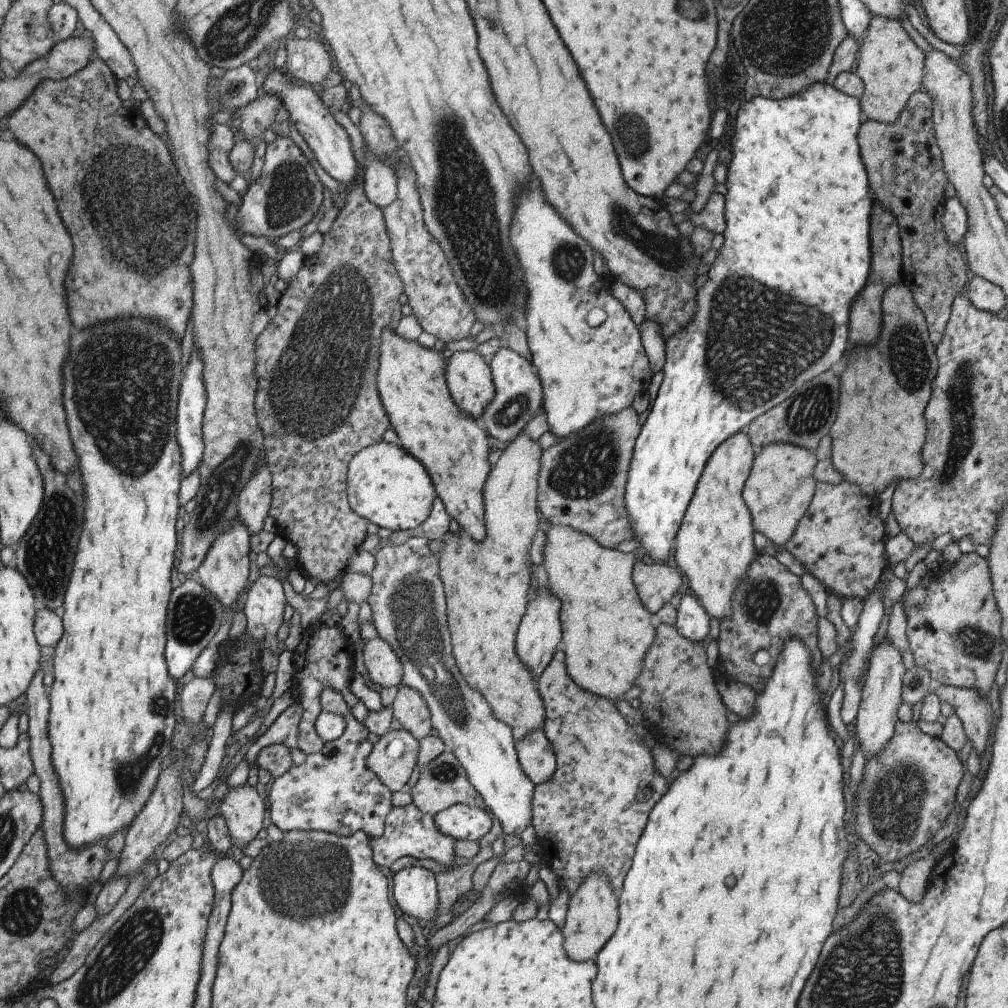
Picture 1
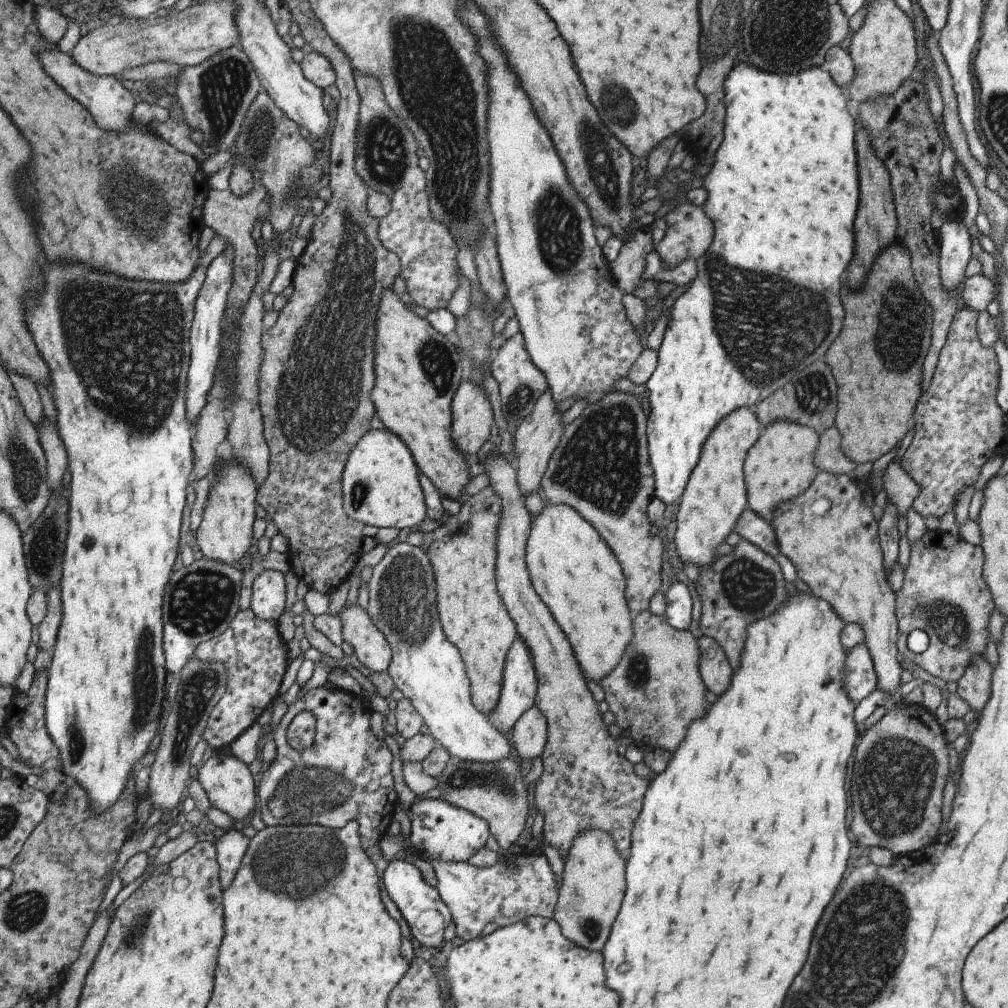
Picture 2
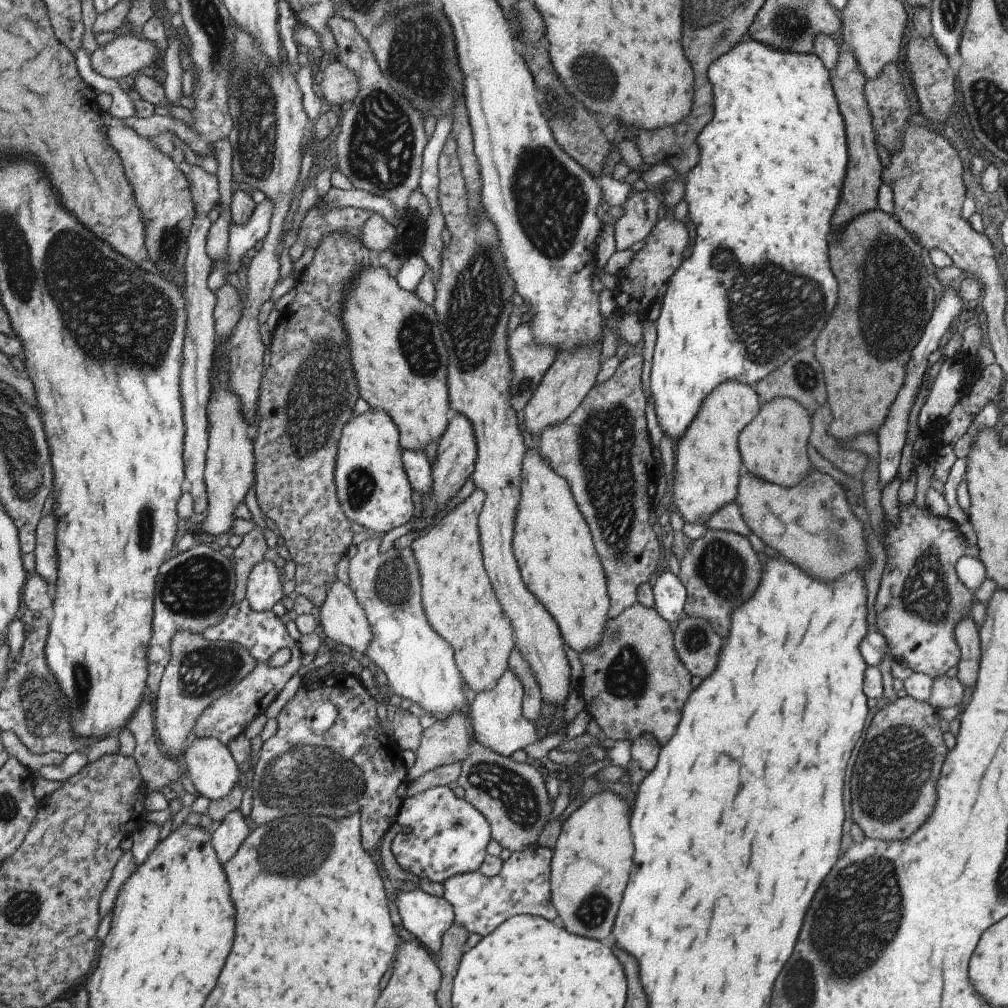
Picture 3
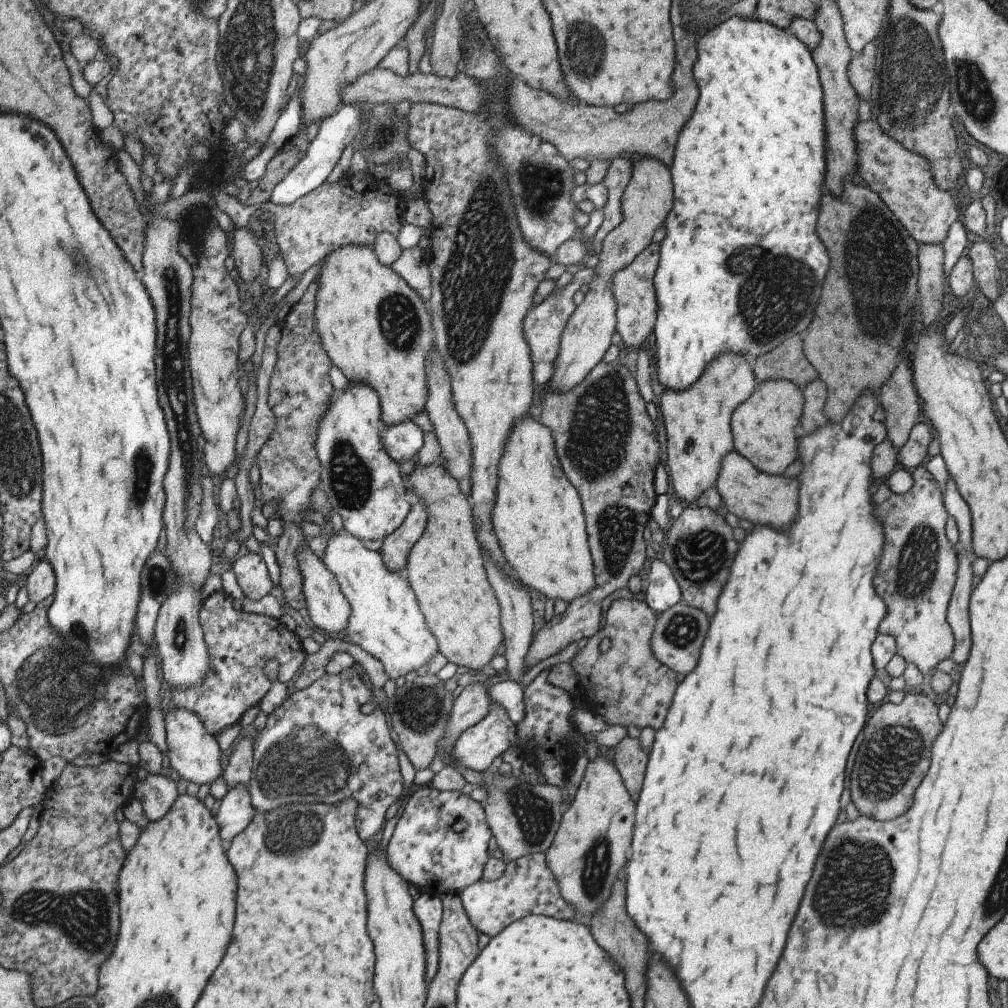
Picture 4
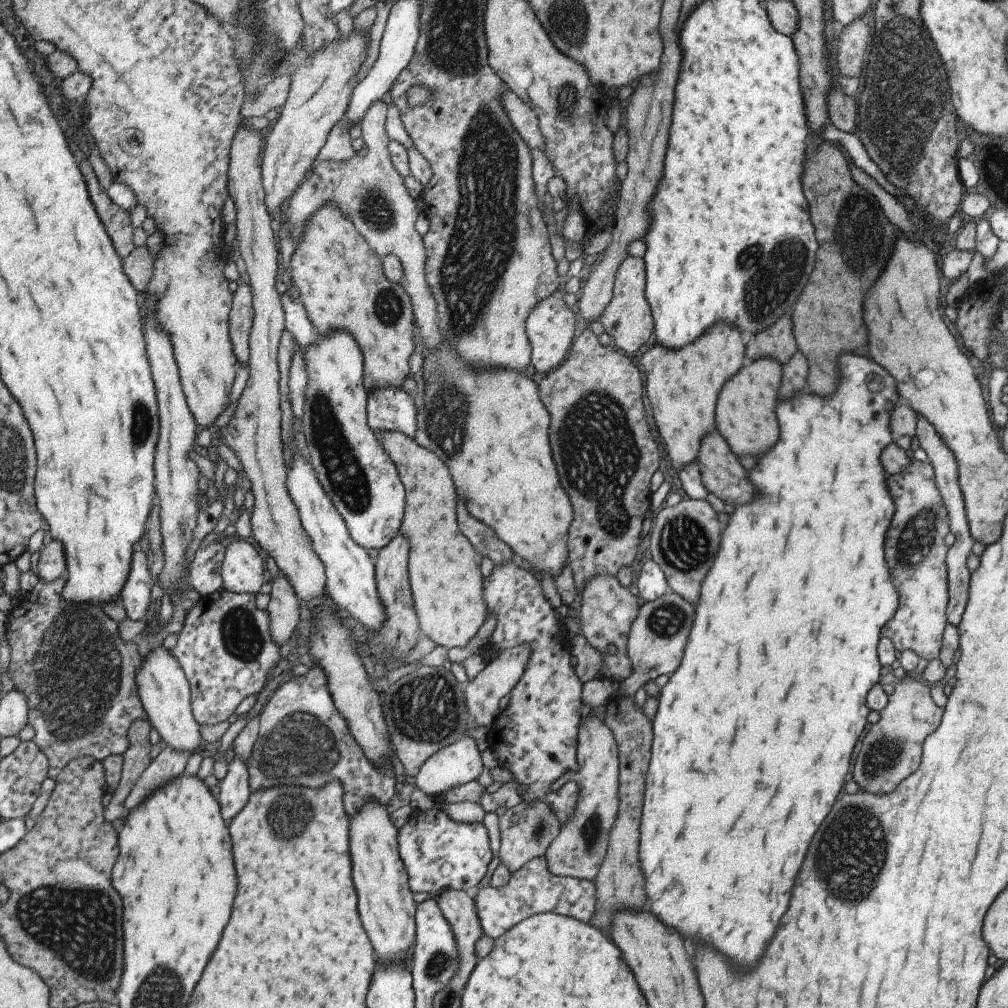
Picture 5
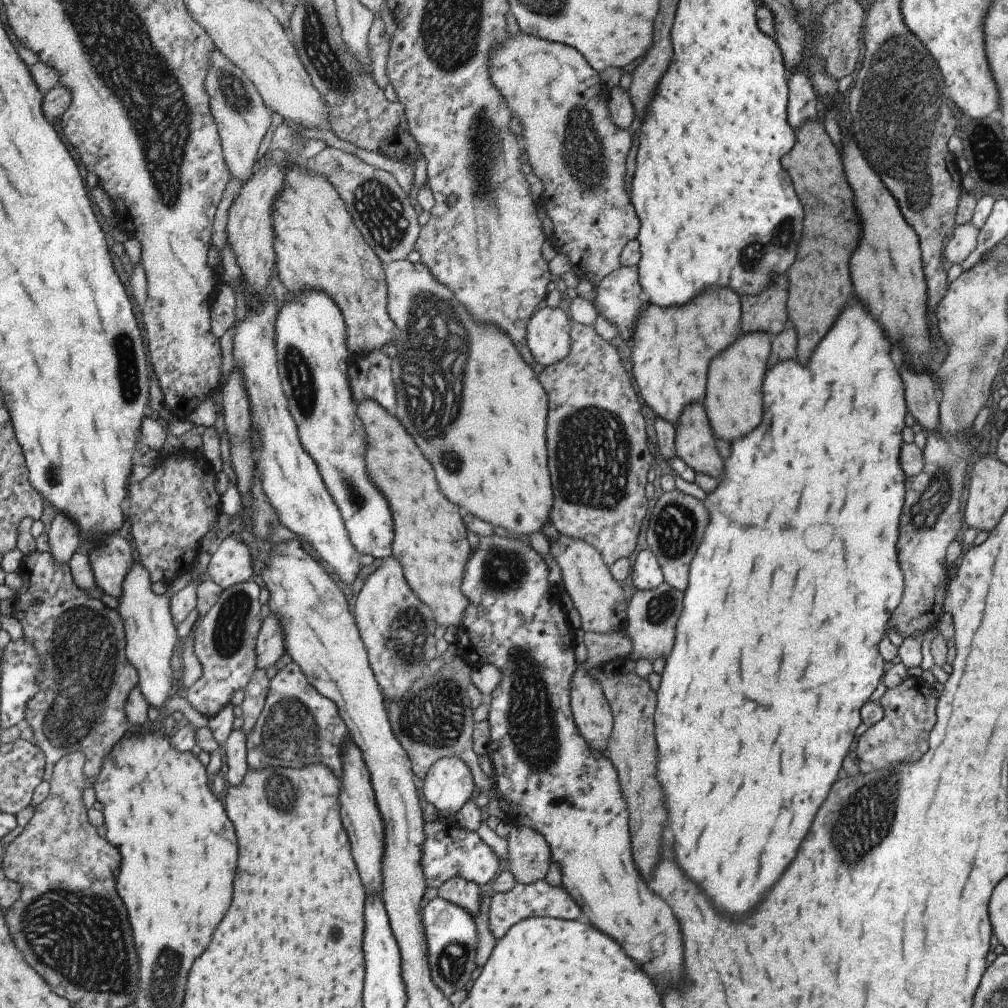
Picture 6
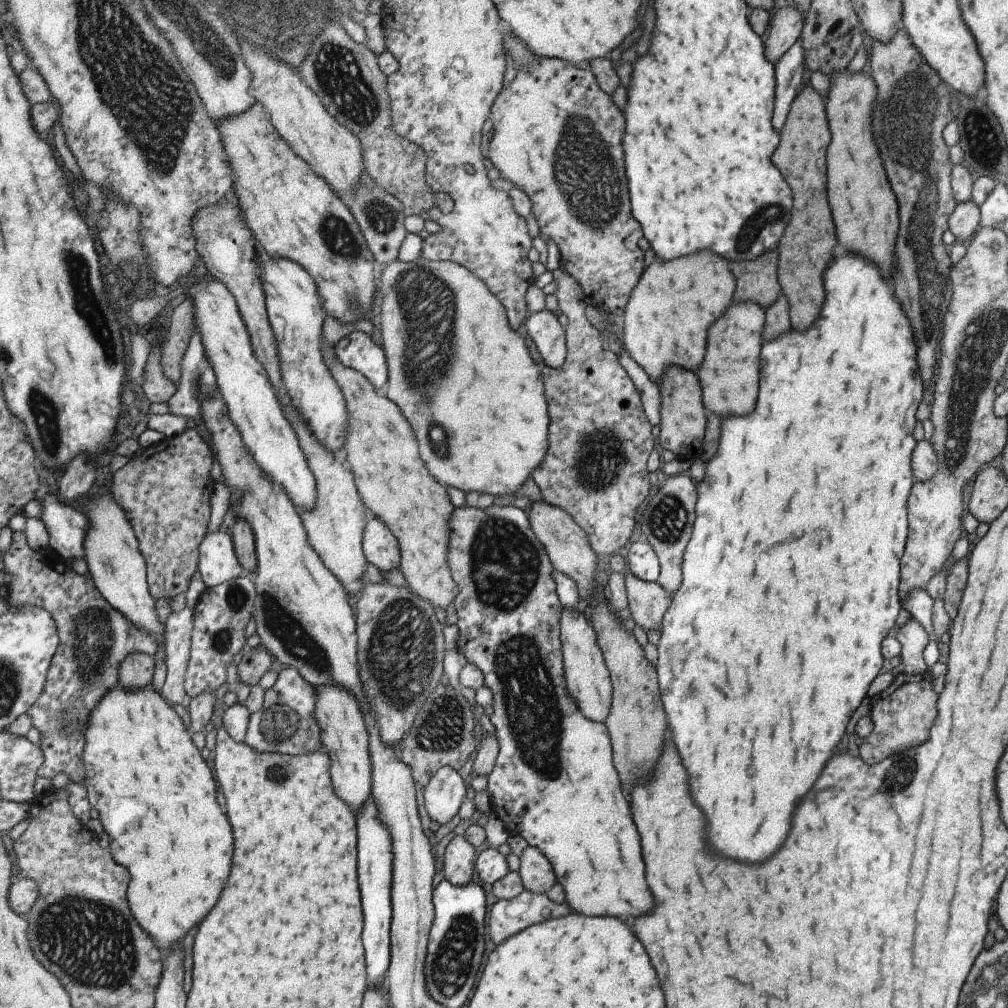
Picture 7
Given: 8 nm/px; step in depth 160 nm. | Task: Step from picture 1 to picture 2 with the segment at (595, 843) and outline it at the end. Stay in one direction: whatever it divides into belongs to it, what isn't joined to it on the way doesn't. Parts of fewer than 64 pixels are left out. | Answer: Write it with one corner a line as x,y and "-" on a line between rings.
495,447
491,448
491,454
487,456
487,458
482,457
481,461
485,464
484,472
487,474
488,478
488,486
494,490
494,493
497,497
499,497
500,502
500,513
498,516
498,521
496,522
496,535
495,535
495,562
494,562
494,574
495,574
495,584
497,584
497,594
501,596
501,602
503,602
503,606
505,606
505,610
507,610
507,614
509,614
509,618
513,620
513,624
515,624
515,632
517,632
517,636
519,636
520,641
527,647
528,653
530,654
530,659
532,660
532,665
535,671
536,676
536,691
534,696
534,705
543,713
543,716
546,718
546,729
547,729
547,740
541,754
542,756
542,767
543,771
541,772
541,776
538,778
536,784
532,784
533,787
533,798
534,798
534,811
539,811
543,813
543,824
542,824
542,836
543,841
547,845
555,846
558,849
558,853
560,858
564,859
564,854
568,849
568,846
571,844
572,838
581,831
585,829
599,829
607,834
611,835
611,838
615,841
615,846
619,851
619,854
626,860
629,858
629,847
630,847
630,832
637,818
637,815
640,811
640,806
642,805
643,794
647,790
647,779
641,779
639,776
635,775
632,770
632,764
623,756
617,755
617,748
615,746
615,741
611,739
606,732
606,728
609,726
605,726
601,723
601,714
597,712
596,704
597,702
593,701
591,698
591,694
587,690
586,683
585,683
585,676
581,676
582,672
579,670
579,665
575,658
573,658
573,652
571,652
571,646
569,646
569,642
565,640
565,635
561,630
559,630
559,626
554,621
554,618
551,616
549,609
539,600
539,596
537,593
531,588
531,584
529,584
529,577
527,569
525,568
525,560
523,560
523,546
525,546
526,538
528,535
528,530
530,527
530,518
529,513
525,509
525,502
524,494
519,490
518,482
516,481
516,470
514,469
514,464
509,463
507,459
503,457
501,453
496,450

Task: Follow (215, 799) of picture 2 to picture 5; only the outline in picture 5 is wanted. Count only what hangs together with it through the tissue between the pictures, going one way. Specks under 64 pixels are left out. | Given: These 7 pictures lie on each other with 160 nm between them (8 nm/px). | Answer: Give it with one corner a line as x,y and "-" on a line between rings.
157,646
149,652
149,656
143,660
139,672
137,672
137,684
141,690
141,699
143,708
149,714
150,722
156,729
162,740
167,742
167,746
187,752
189,756
197,754
197,742
199,742
199,732
197,732
197,721
194,718
193,708
190,702
190,690
186,676
183,674
183,668
179,660
171,654
171,648

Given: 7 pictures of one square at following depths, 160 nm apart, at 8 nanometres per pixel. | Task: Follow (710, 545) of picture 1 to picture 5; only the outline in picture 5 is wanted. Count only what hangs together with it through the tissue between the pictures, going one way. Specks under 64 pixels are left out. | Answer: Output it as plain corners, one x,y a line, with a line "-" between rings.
717,322
699,338
679,350
667,350
661,344
647,345
648,350
637,359
643,380
643,394
649,400
651,416
665,444
662,453
674,470
695,463
701,438
715,430
715,404
721,386
744,366
744,336
727,322

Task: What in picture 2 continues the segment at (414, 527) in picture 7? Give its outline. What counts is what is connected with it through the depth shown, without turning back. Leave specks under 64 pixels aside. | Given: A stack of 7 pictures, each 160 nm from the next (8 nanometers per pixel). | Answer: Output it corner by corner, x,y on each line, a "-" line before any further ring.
487,486
480,489
477,494
465,497
461,501
458,514
451,515
436,530
428,533
417,530
405,538
405,542
411,546
422,548
429,559
435,576
434,599
437,602
435,606
437,606
439,624
443,628
445,638
457,647
460,654
469,681
471,702
485,716
497,703
505,654
515,638
515,626
503,608
493,582
496,522
499,513
499,497
491,487

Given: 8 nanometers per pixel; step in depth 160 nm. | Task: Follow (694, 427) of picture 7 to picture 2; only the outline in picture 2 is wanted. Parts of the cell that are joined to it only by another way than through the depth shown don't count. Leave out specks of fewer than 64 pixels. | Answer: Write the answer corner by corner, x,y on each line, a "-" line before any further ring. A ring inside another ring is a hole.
819,471
801,494
775,505
770,519
766,521
776,538
778,552
789,559
797,578
805,582
811,594
826,600
844,624
853,622
862,628
864,645
871,655
876,674
876,688
893,690
899,685
902,671
899,659
895,656
898,650
894,594
889,589
884,573
878,526
871,516
871,500
867,500
863,488
848,475
-
819,498
828,498
827,510
823,514
813,514
813,506

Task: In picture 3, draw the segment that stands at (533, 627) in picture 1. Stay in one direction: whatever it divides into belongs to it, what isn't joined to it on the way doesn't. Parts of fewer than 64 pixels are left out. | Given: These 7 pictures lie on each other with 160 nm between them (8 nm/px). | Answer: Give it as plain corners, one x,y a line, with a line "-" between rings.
509,670
497,679
489,690
480,690
468,706
470,738
484,749
489,749
502,757
510,757
515,750
521,750
529,744
539,741
537,727
528,721
521,712
523,689
517,677

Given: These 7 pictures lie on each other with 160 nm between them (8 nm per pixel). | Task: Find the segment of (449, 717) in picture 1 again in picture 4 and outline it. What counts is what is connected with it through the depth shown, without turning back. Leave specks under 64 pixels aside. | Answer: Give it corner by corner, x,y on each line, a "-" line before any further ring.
328,525
325,532
327,542
320,561
331,571
347,599
350,613
344,630
350,642
379,660
389,678
403,676
410,670
421,671
438,648
425,626
405,571
390,573
377,551
365,548
358,538
343,528
332,534

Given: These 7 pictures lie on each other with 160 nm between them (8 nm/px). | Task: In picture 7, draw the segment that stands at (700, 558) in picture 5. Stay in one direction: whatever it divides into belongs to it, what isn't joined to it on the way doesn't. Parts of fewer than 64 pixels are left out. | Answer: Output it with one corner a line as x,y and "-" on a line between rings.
689,474
671,475
647,500
639,520
641,539
653,549
660,566
656,582
670,594
679,588
679,580
681,580
679,564
693,526
693,504
695,504
695,486
689,480

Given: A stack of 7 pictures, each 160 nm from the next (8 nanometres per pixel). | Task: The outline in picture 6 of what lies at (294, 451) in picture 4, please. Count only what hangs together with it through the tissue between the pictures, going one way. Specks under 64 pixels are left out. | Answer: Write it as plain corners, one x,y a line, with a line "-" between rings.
271,614
260,624
254,643
254,654
256,669
265,670
284,654
282,633

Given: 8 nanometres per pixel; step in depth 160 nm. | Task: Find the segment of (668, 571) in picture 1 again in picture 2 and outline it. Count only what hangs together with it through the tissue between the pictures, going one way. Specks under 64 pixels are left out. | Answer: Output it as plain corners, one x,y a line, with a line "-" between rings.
607,391
591,400
585,408
564,426
557,446
548,458
540,476
541,495
544,502
563,503
589,521
595,532
611,549
624,574
624,597
631,616
648,608
650,596
657,591
662,561
661,539
651,536
645,507
652,500
654,476
648,459
646,443
646,417
640,398
625,391

